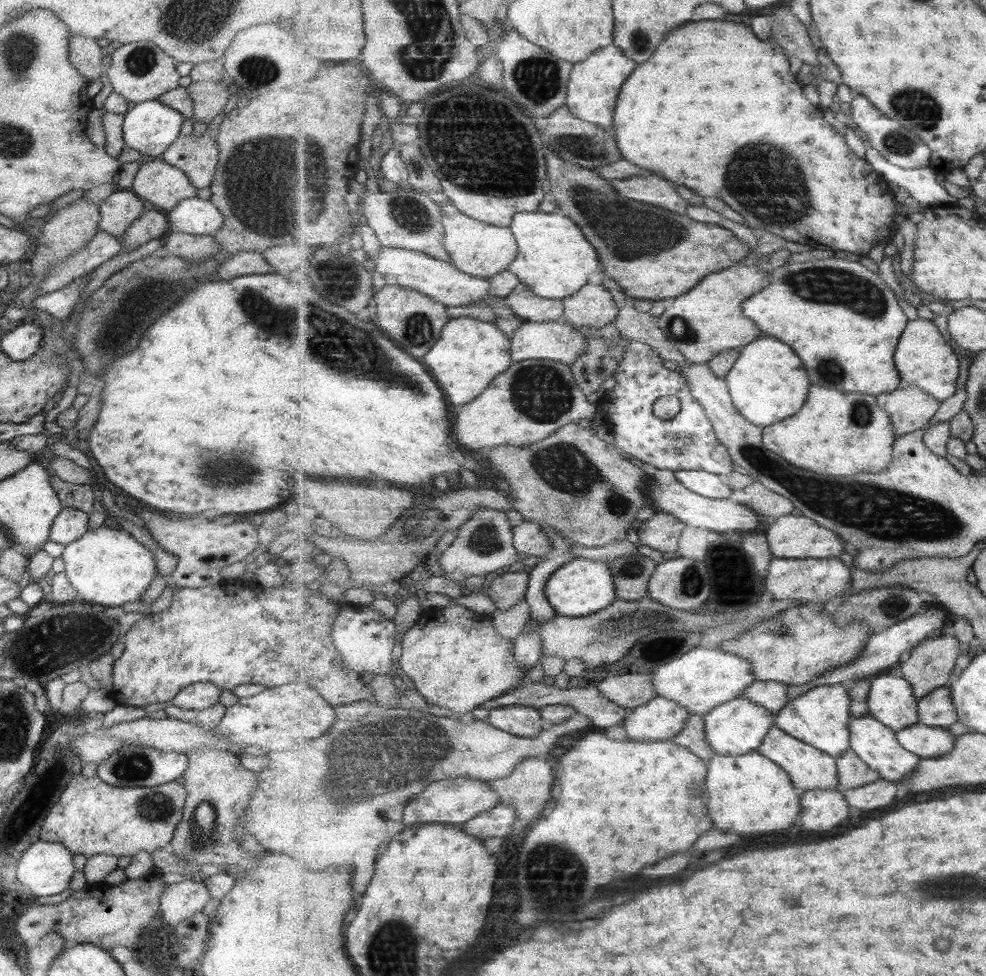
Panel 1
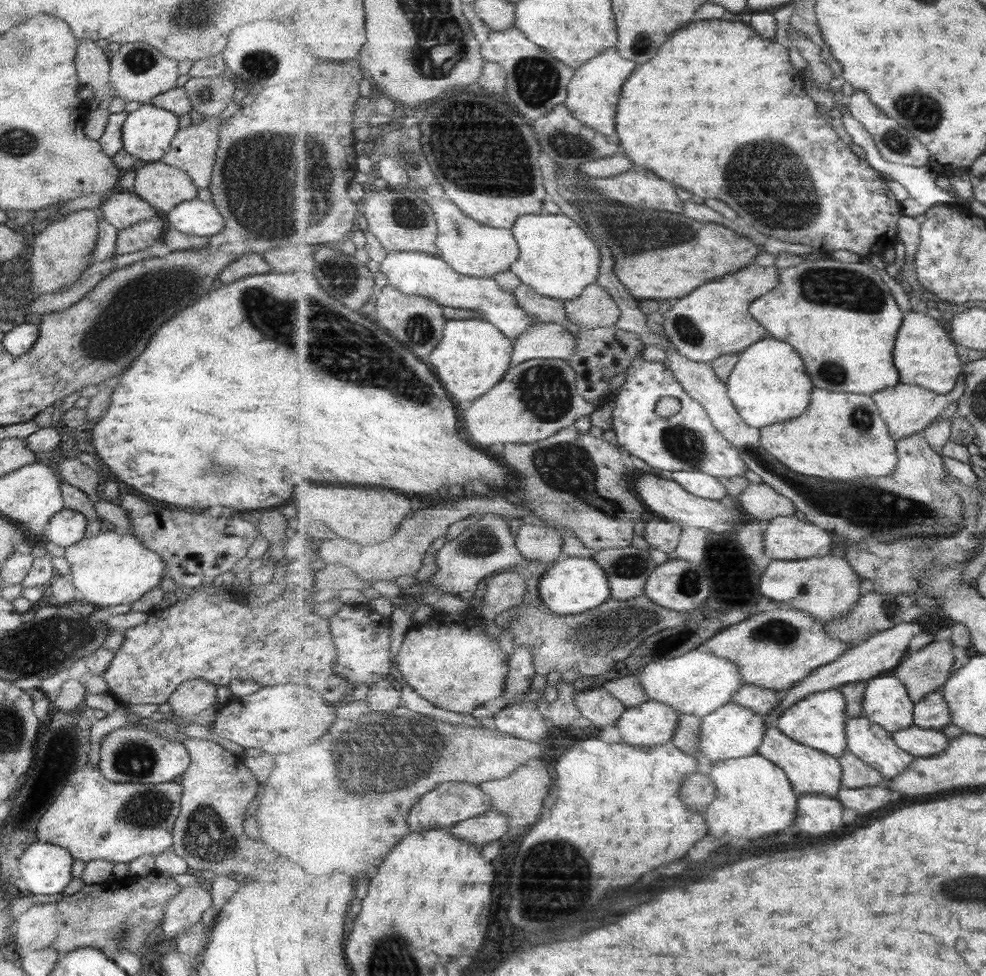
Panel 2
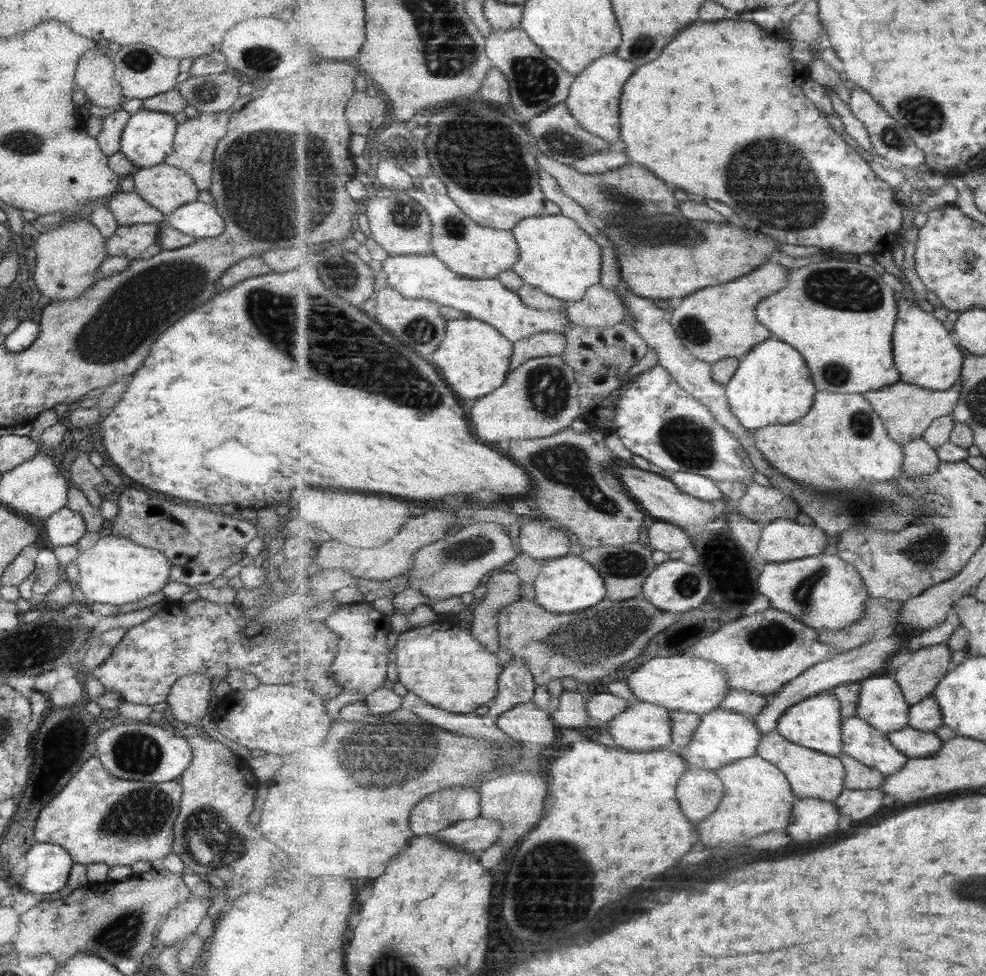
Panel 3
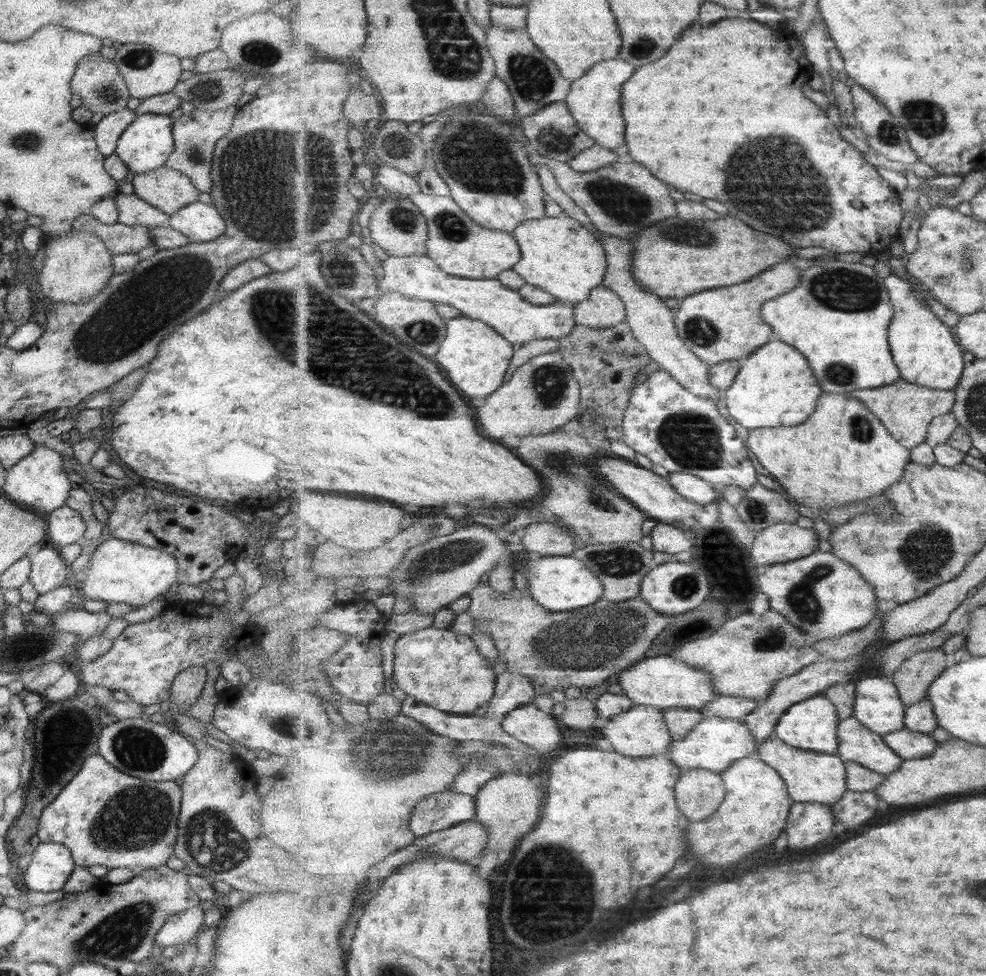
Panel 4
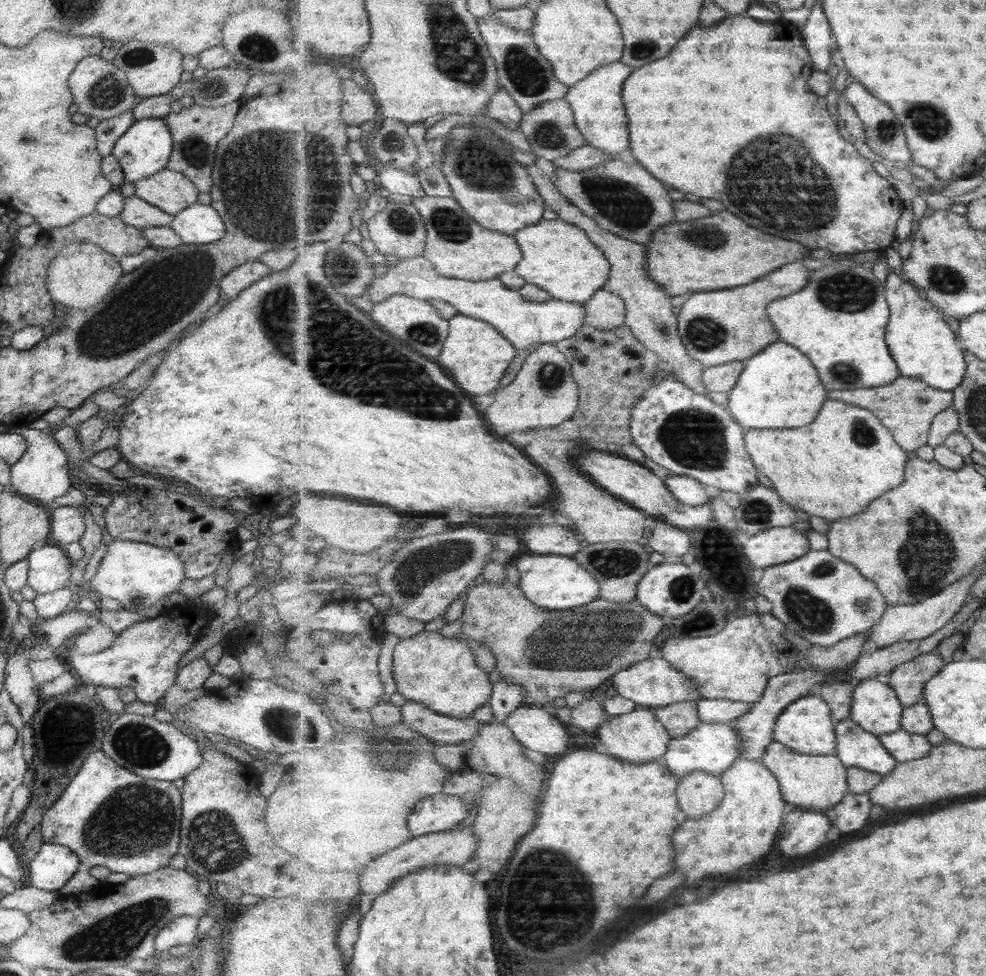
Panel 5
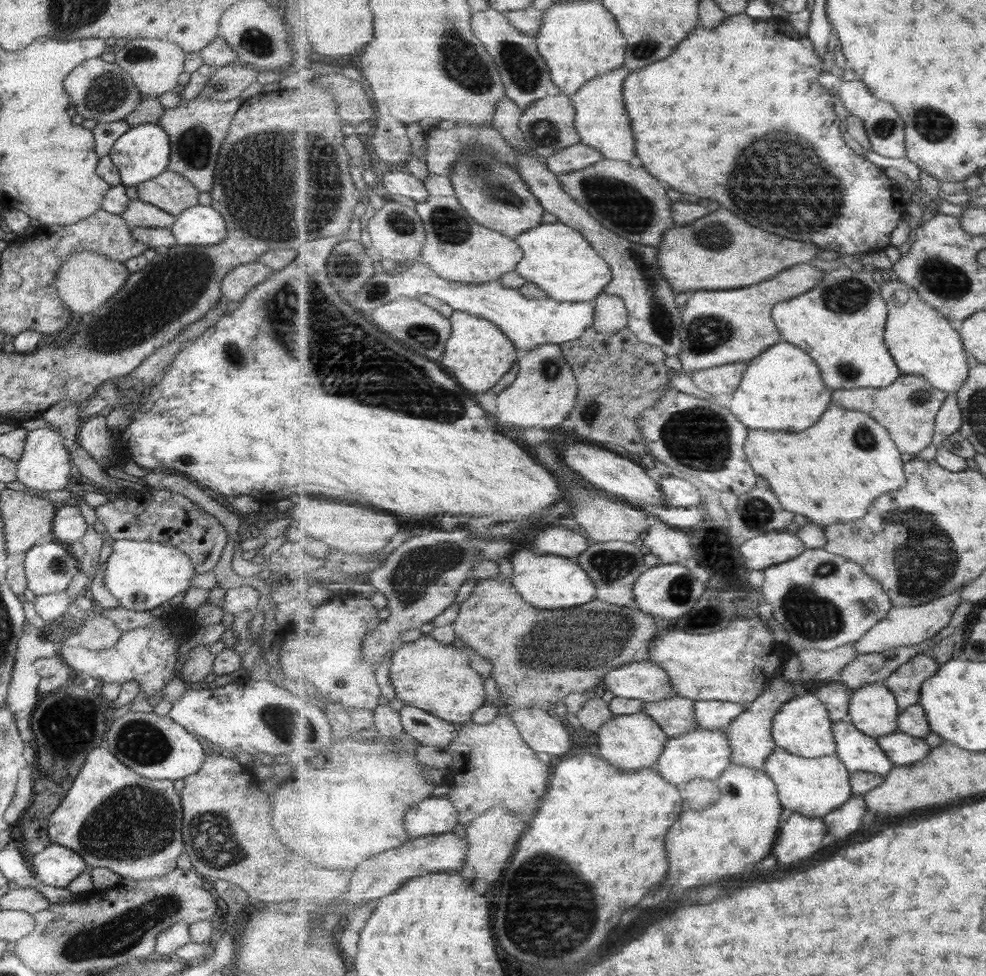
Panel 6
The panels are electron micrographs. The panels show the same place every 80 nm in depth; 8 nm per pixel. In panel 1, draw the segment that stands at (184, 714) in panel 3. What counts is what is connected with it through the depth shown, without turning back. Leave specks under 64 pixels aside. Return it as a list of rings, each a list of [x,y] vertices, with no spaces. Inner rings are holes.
[[[192,682],[171,698],[171,704],[181,710],[203,710],[218,702],[220,689],[208,682]]]

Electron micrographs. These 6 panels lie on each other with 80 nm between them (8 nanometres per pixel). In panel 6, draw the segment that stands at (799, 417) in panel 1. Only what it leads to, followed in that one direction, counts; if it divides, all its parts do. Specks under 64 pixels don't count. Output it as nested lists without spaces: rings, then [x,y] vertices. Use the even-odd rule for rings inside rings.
[[[831,402],[827,414],[824,413],[815,426],[803,433],[783,434],[781,431],[751,429],[746,443],[751,467],[758,476],[765,478],[783,508],[793,514],[803,514],[811,523],[822,527],[865,517],[881,494],[902,489],[907,484],[907,457],[891,439],[887,428],[867,413],[835,408],[833,404]]]

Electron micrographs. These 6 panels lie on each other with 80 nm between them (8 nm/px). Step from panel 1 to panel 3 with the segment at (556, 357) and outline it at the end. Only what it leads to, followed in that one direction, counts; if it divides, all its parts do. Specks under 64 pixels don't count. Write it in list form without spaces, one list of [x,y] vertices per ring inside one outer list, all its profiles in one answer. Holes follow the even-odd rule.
[[[545,332],[514,343],[510,370],[519,368],[532,358],[541,358],[542,356],[561,357],[565,352],[567,341],[563,332]]]

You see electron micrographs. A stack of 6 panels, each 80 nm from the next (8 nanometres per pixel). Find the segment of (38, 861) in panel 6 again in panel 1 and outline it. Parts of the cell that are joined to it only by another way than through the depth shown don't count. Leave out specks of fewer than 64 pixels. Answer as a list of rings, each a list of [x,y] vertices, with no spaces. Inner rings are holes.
[[[35,839],[18,860],[16,876],[19,885],[34,897],[63,892],[75,871],[71,857],[62,844]]]

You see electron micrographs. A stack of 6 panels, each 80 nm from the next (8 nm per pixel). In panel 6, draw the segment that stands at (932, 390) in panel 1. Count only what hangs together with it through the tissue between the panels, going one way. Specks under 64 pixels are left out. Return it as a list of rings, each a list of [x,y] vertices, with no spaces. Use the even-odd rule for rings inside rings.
[[[889,273],[882,282],[882,297],[888,306],[886,343],[903,374],[925,377],[935,388],[956,393],[970,378],[969,355],[962,335],[942,312],[929,306],[914,288]]]

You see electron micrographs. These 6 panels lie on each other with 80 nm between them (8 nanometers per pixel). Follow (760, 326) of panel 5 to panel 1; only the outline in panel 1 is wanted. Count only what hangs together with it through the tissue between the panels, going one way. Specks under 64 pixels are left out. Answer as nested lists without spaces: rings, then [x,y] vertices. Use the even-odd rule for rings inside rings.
[[[733,265],[729,268],[709,274],[699,286],[694,286],[687,294],[674,299],[672,305],[667,307],[657,318],[659,328],[665,336],[693,363],[707,365],[719,353],[729,349],[742,349],[763,335],[759,325],[743,312],[743,303],[763,290],[770,283],[770,271],[763,271],[757,265]]]

